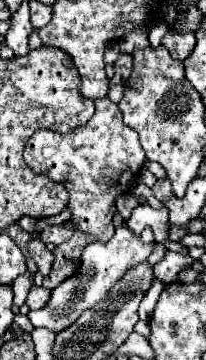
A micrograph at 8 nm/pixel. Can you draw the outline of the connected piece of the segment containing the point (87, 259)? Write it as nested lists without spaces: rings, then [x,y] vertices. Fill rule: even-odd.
[[[126,226],[116,228],[116,234],[104,244],[100,244],[100,242],[88,244],[82,252],[78,272],[74,272],[74,276],[66,278],[62,284],[58,284],[52,290],[46,308],[28,312],[30,322],[34,324],[34,328],[48,328],[50,332],[56,332],[56,334],[70,328],[70,324],[74,324],[74,320],[78,320],[78,316],[84,312],[84,308],[92,308],[94,304],[104,302],[106,296],[110,296],[110,288],[118,280],[122,280],[124,272],[134,268],[134,264],[144,262],[150,256],[150,252],[152,252],[152,244],[142,244],[140,238],[136,238]]]

